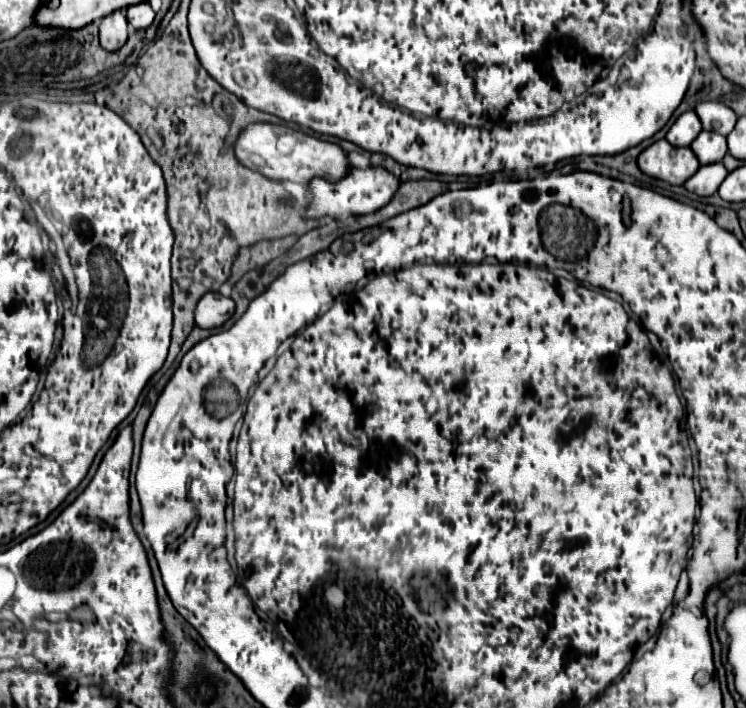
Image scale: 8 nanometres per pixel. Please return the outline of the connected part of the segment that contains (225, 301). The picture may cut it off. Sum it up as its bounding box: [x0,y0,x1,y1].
[196,292,236,328]

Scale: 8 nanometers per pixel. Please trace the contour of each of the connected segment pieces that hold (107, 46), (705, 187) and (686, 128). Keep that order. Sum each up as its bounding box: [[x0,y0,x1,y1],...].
[[100,12,128,52],[684,162,728,196],[666,110,702,146]]

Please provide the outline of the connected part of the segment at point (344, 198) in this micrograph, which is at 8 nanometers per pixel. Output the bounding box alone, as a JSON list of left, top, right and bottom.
[304,166,400,220]

